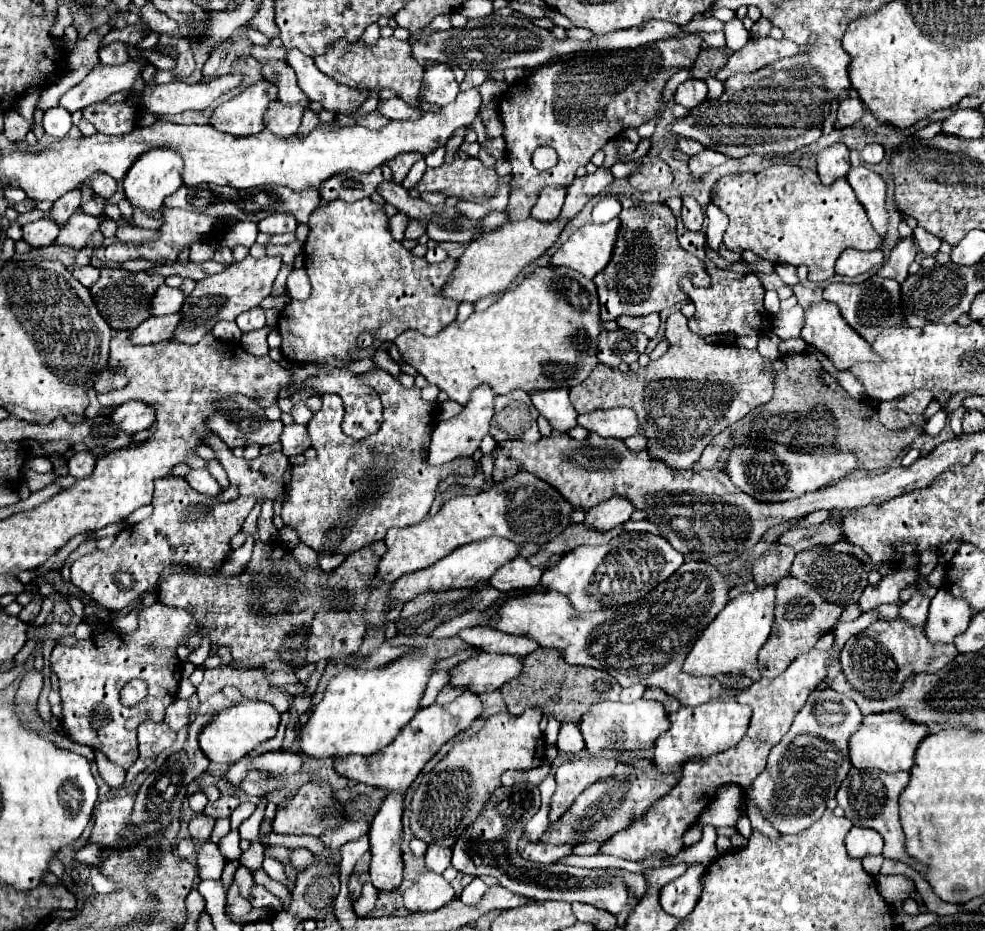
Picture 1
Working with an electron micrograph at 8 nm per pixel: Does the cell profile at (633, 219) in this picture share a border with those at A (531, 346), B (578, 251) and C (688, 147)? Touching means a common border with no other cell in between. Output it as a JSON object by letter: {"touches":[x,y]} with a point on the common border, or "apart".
{"A":{"touches":[598,299]},"B":{"touches":[612,249]},"C":"apart"}

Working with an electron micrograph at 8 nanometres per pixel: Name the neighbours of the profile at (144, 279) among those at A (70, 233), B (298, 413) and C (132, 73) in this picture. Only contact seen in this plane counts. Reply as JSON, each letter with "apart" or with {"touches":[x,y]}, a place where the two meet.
{"A":"apart","B":"apart","C":"apart"}

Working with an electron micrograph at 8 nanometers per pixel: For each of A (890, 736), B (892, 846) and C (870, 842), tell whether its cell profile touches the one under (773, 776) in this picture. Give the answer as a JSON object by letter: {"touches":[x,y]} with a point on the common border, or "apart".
{"A":{"touches":[848,742]},"B":{"touches":[841,781]},"C":"apart"}

